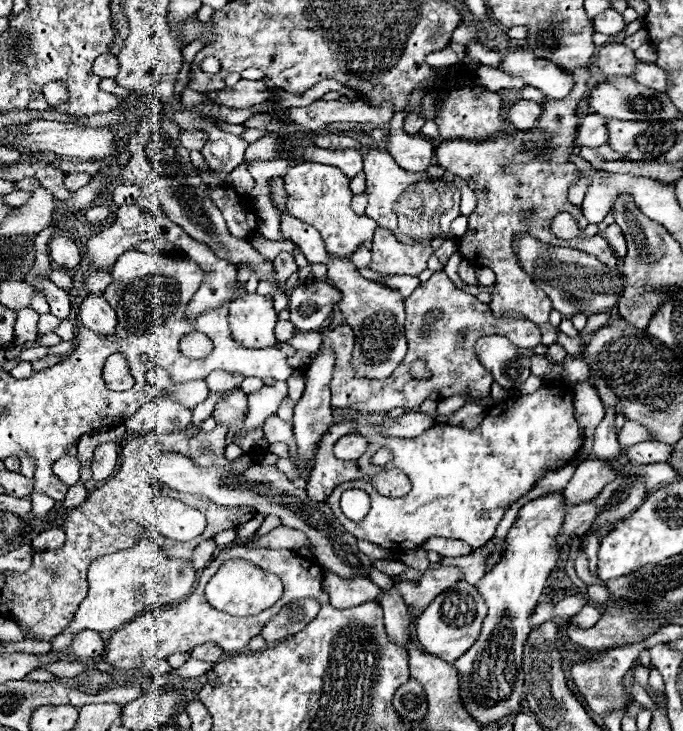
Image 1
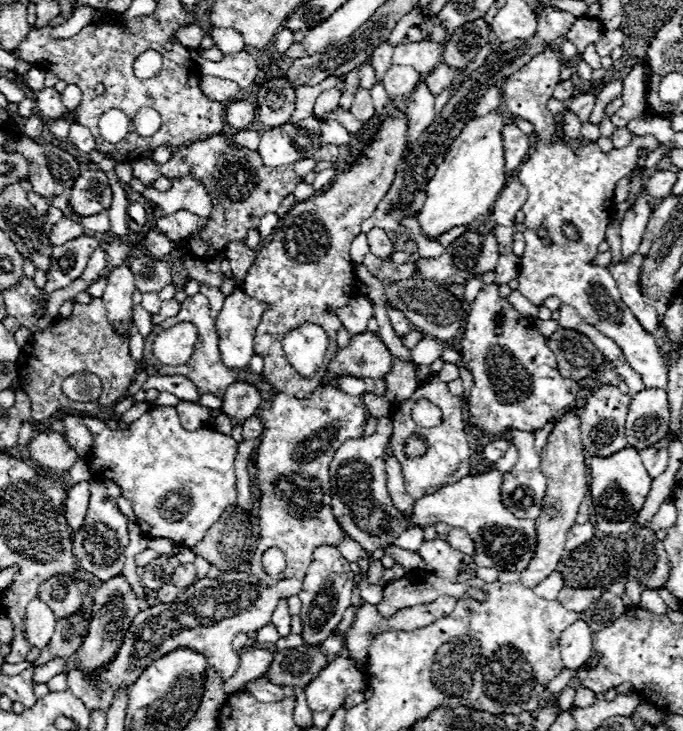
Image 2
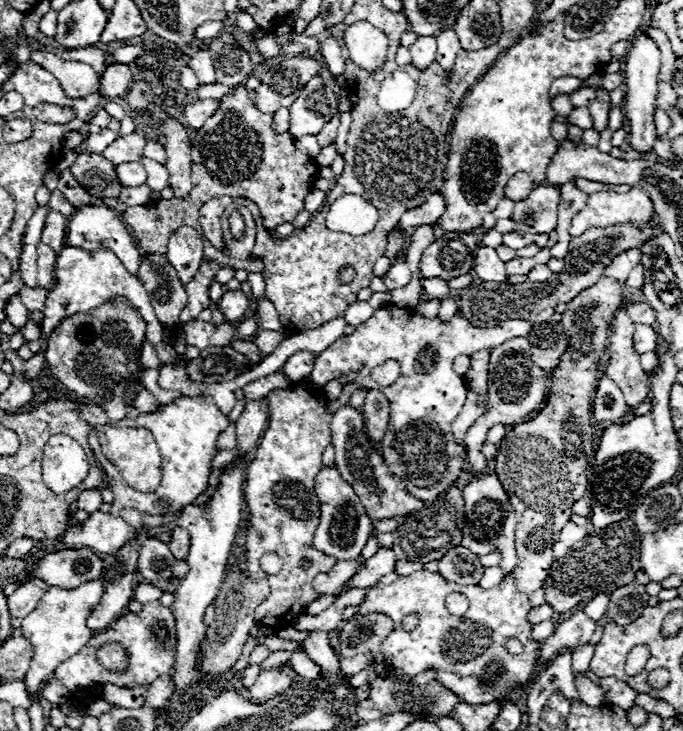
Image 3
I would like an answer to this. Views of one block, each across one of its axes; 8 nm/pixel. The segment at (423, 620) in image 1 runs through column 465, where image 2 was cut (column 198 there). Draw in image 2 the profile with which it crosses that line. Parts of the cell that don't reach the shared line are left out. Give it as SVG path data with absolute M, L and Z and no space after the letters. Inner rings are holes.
M226 572L216 580L202 578L192 584L188 590L180 592L180 596L172 604L154 604L146 610L140 610L138 616L132 620L132 628L124 634L122 646L116 652L114 660L106 664L100 674L82 674L80 668L70 668L66 672L68 690L84 700L90 712L104 710L112 706L116 692L122 686L132 686L140 672L152 664L152 660L160 660L166 652L176 648L192 648L194 652L204 654L208 666L214 666L222 680L228 680L240 664L240 657L232 647L232 638L238 632L256 632L264 624L270 622L270 616L280 598L290 598L302 590L300 580L280 580L278 584L260 588L260 580L246 572Z

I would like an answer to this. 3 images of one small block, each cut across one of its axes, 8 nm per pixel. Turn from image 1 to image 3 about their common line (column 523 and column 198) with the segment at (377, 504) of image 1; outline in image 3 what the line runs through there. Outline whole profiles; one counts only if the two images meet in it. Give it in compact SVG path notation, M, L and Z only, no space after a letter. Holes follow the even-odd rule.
M196 396L196 398L176 398L172 404L166 406L158 406L156 412L150 414L140 414L136 420L124 418L120 422L112 422L104 410L100 406L86 406L80 404L78 406L82 418L90 424L90 426L100 426L100 424L116 424L116 426L142 426L146 430L150 430L154 434L154 440L158 444L158 452L160 452L160 460L162 460L162 480L160 486L156 488L156 492L146 494L146 496L138 496L138 490L134 490L132 486L128 486L124 482L124 478L120 476L118 468L112 466L112 462L108 462L108 458L102 454L100 444L96 434L90 434L90 450L98 462L98 466L102 468L102 472L106 474L108 486L114 494L114 502L112 502L112 514L116 516L122 508L136 508L138 512L146 512L152 516L164 516L170 512L176 512L180 508L186 508L188 504L192 504L206 488L208 488L208 480L210 480L210 464L212 458L218 454L216 448L216 440L218 436L228 428L230 420L216 408L216 404L212 402L210 396Z

